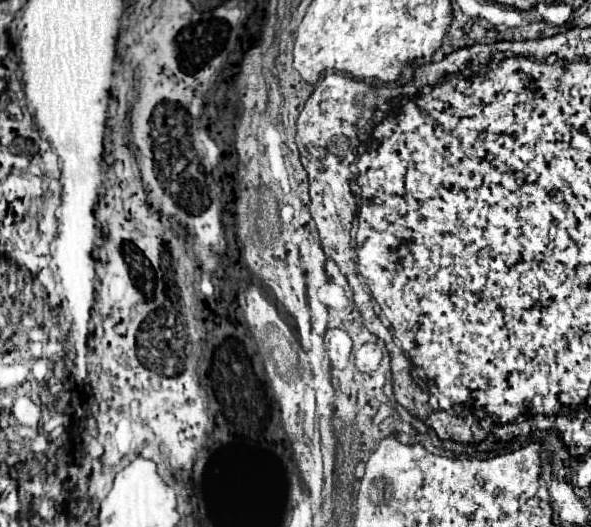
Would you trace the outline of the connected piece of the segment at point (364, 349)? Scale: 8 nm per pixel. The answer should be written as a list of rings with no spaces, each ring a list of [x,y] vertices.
[[[363,344],[357,352],[355,352],[355,366],[361,372],[373,372],[377,370],[379,362],[381,362],[381,348],[377,344]]]

